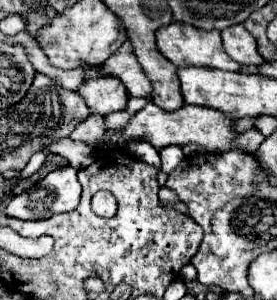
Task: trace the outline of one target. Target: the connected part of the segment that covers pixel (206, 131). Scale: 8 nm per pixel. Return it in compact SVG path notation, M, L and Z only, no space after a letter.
M149 103L127 123L123 133L107 131L105 141L107 141L107 145L123 147L125 141L129 141L133 137L133 139L149 141L151 145L155 145L155 149L163 149L167 145L195 143L195 145L203 145L211 153L227 153L227 151L237 149L233 145L233 141L239 137L239 133L235 131L235 123L237 123L235 119L231 119L225 113L219 113L217 109L211 109L211 107L199 107L199 105L187 105L185 103L177 111L163 111L155 103Z

